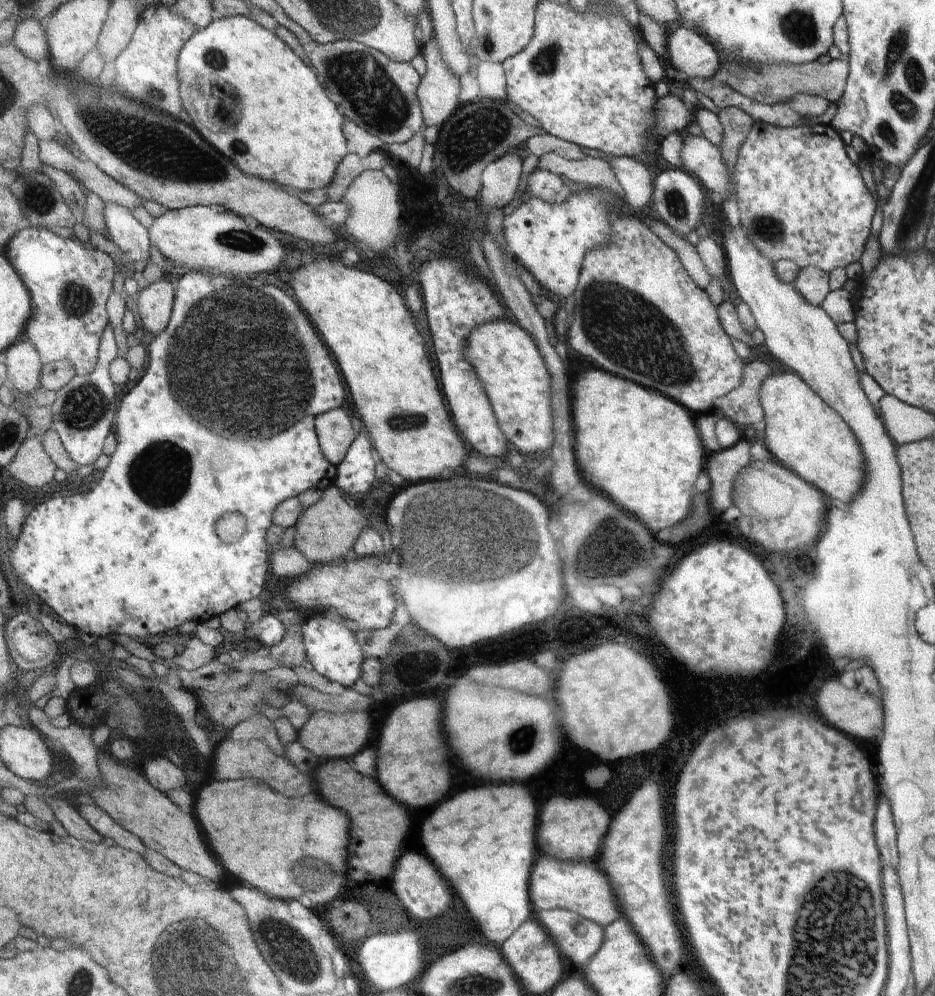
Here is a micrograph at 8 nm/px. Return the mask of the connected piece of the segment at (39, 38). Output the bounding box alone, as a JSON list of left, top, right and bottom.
[14,20,50,60]

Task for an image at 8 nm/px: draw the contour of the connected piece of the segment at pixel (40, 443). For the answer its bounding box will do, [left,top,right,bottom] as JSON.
[8,437,59,488]

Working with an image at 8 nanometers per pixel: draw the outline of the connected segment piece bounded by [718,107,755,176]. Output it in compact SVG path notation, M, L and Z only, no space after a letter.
M736 107L721 108L718 116L723 123L723 143L720 144L719 149L724 157L724 162L728 165L730 176L733 176L738 150L740 150L742 142L746 140L755 120Z

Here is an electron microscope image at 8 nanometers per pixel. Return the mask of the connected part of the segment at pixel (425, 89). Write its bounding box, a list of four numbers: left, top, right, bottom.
[419,34,462,126]

